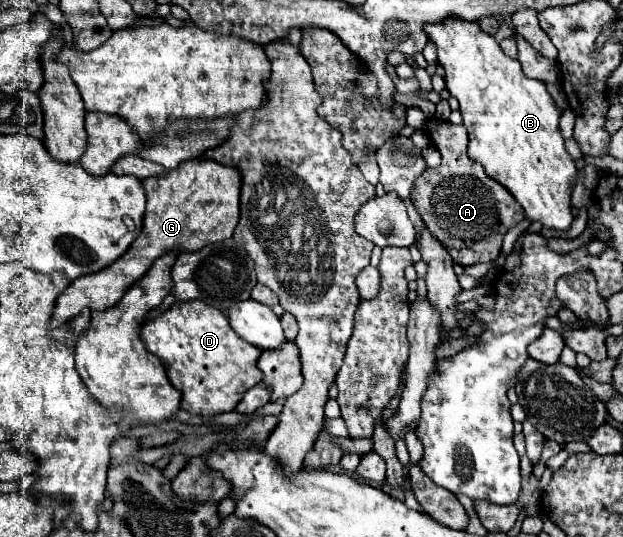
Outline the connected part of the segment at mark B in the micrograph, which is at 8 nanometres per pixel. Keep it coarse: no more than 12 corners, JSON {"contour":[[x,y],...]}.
{"contour":[[461,19],[429,25],[469,157],[569,231],[577,167],[545,83]]}

